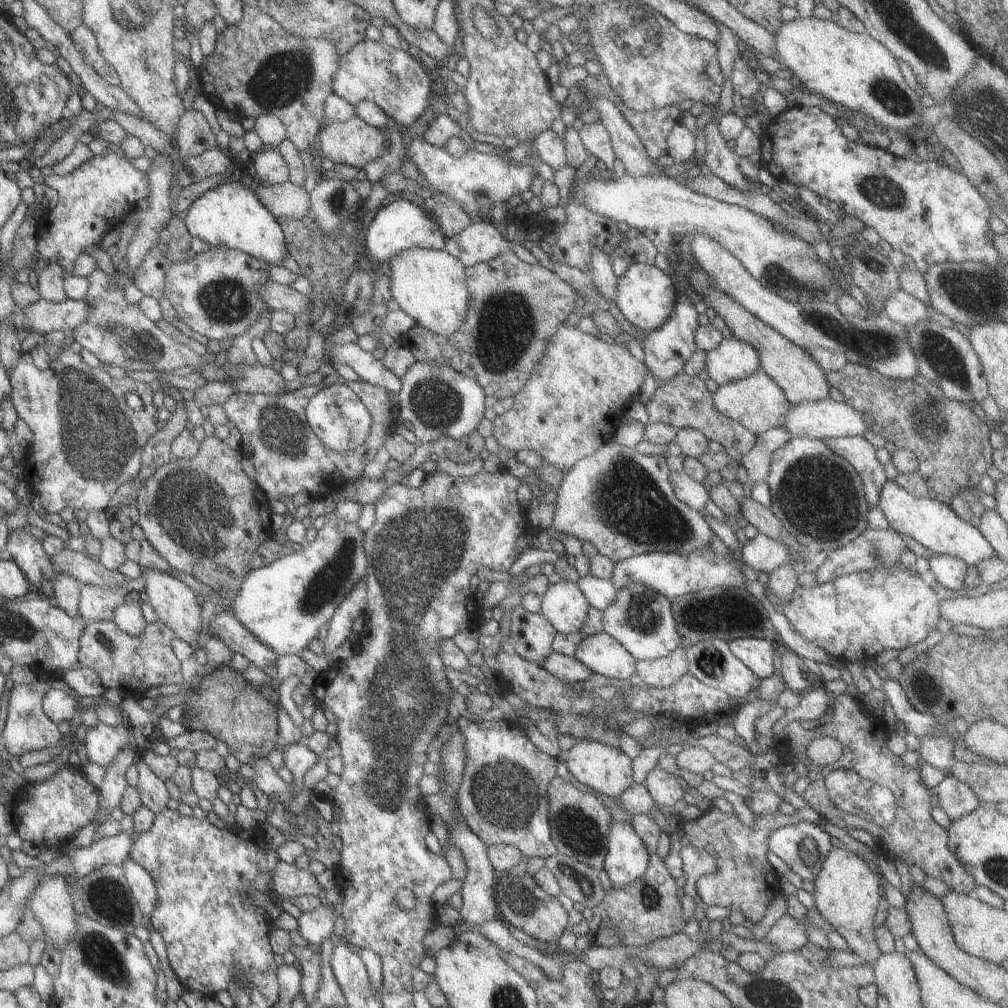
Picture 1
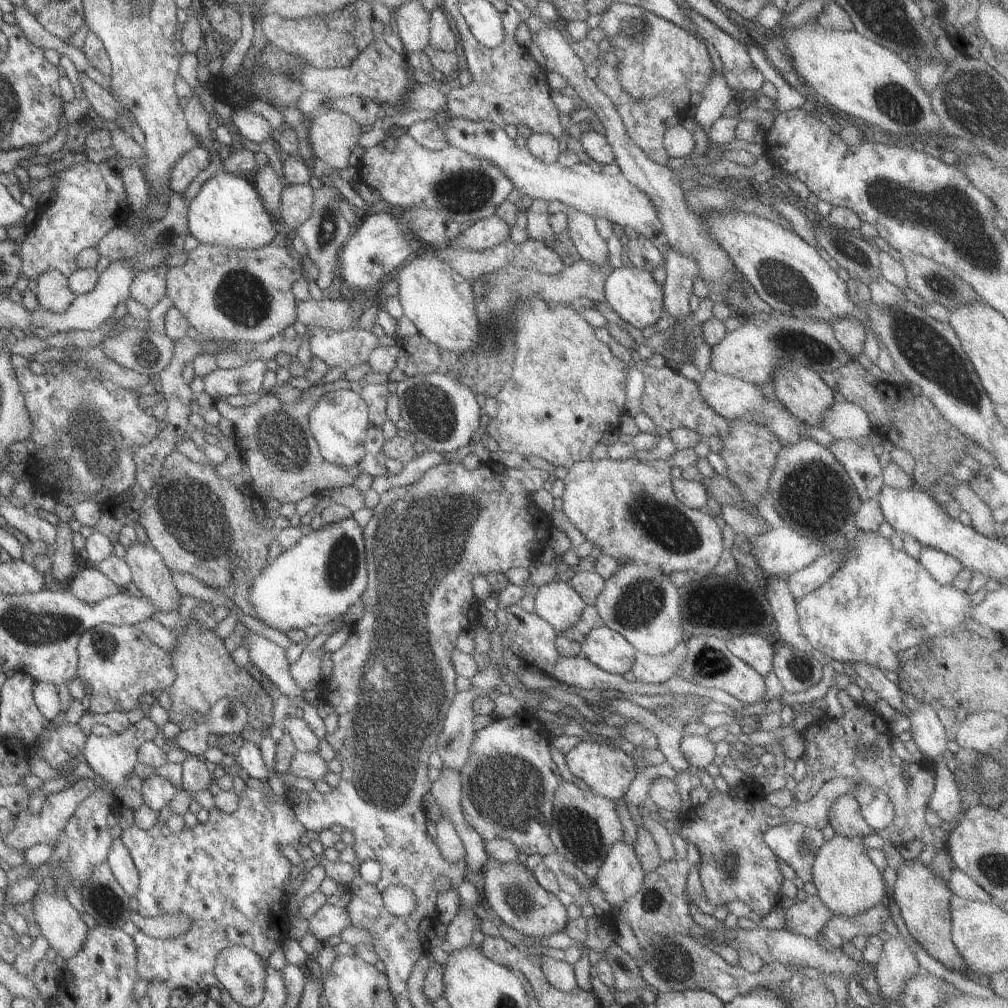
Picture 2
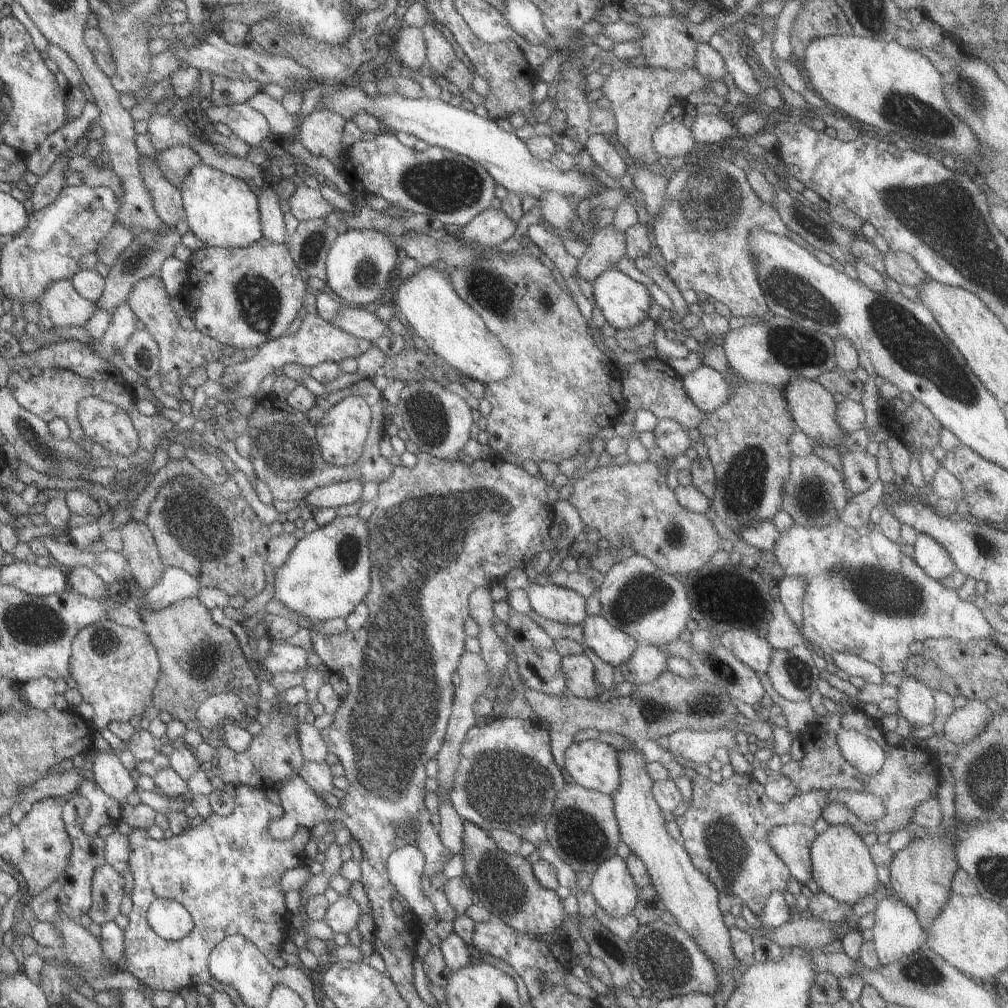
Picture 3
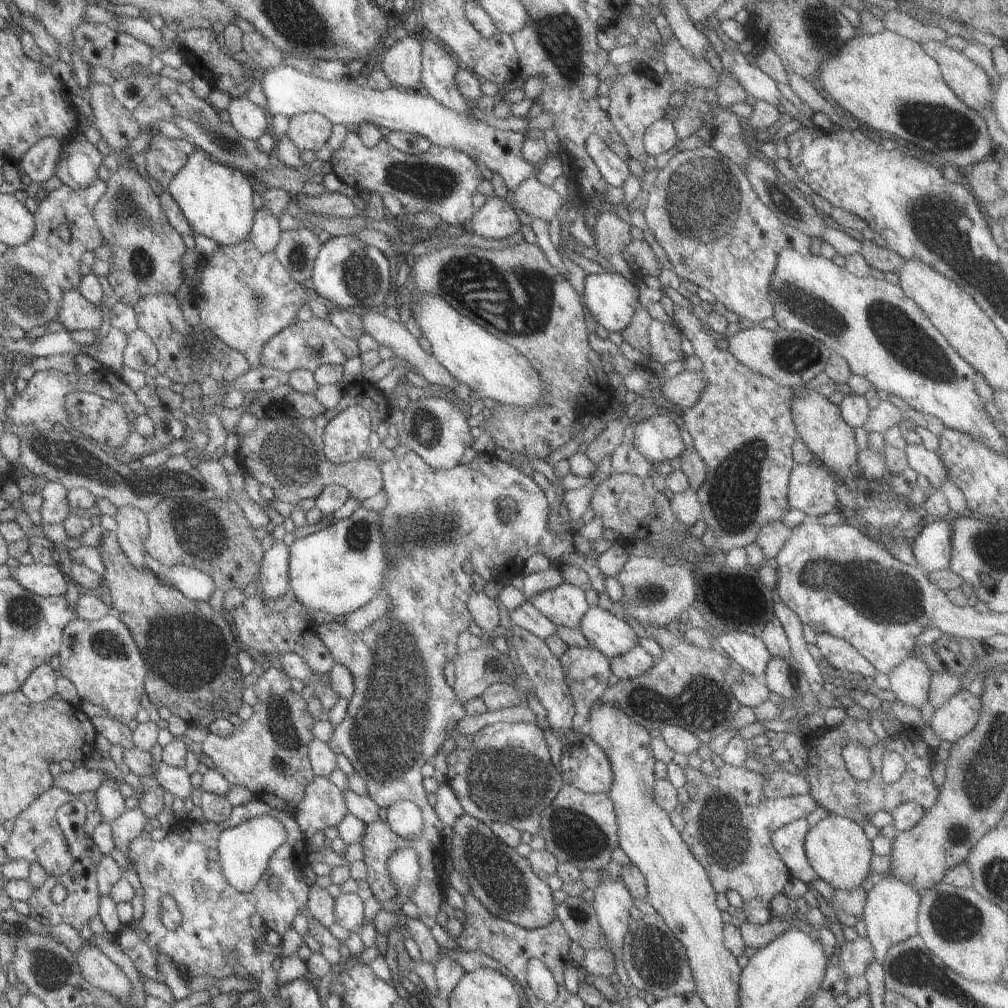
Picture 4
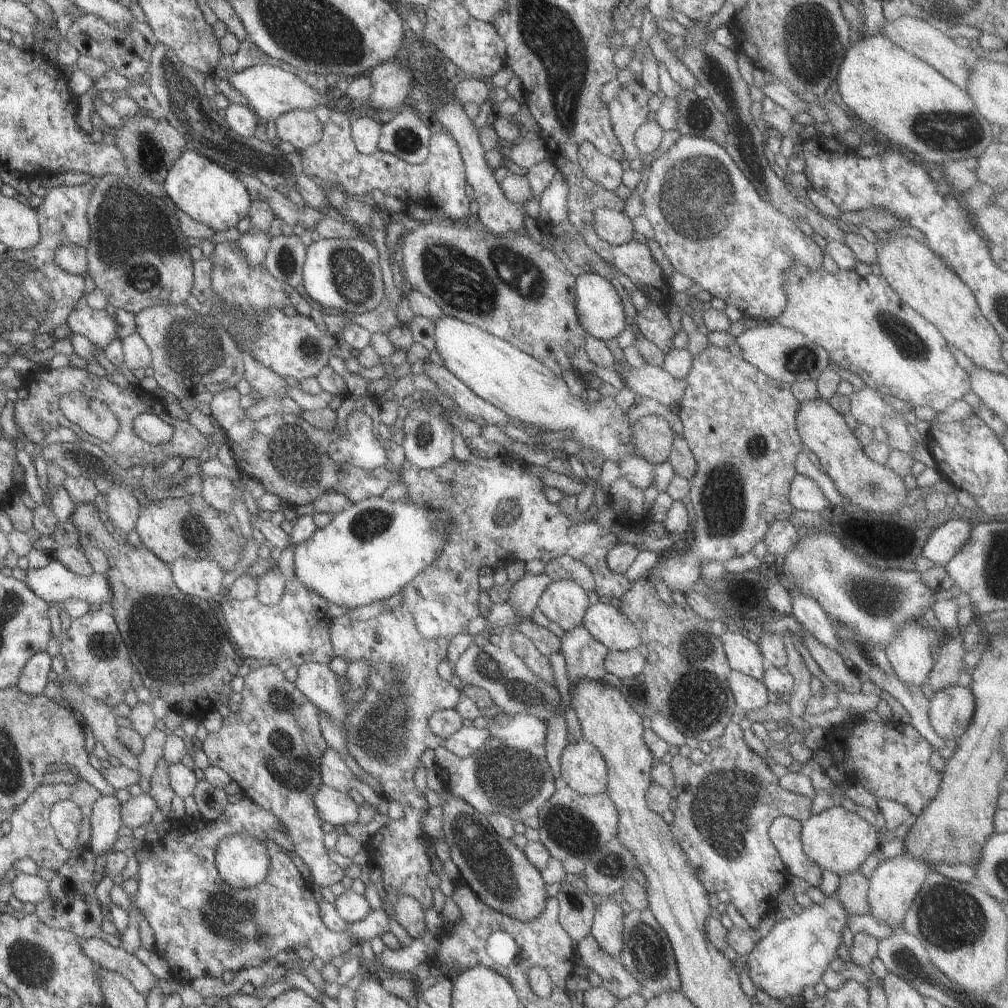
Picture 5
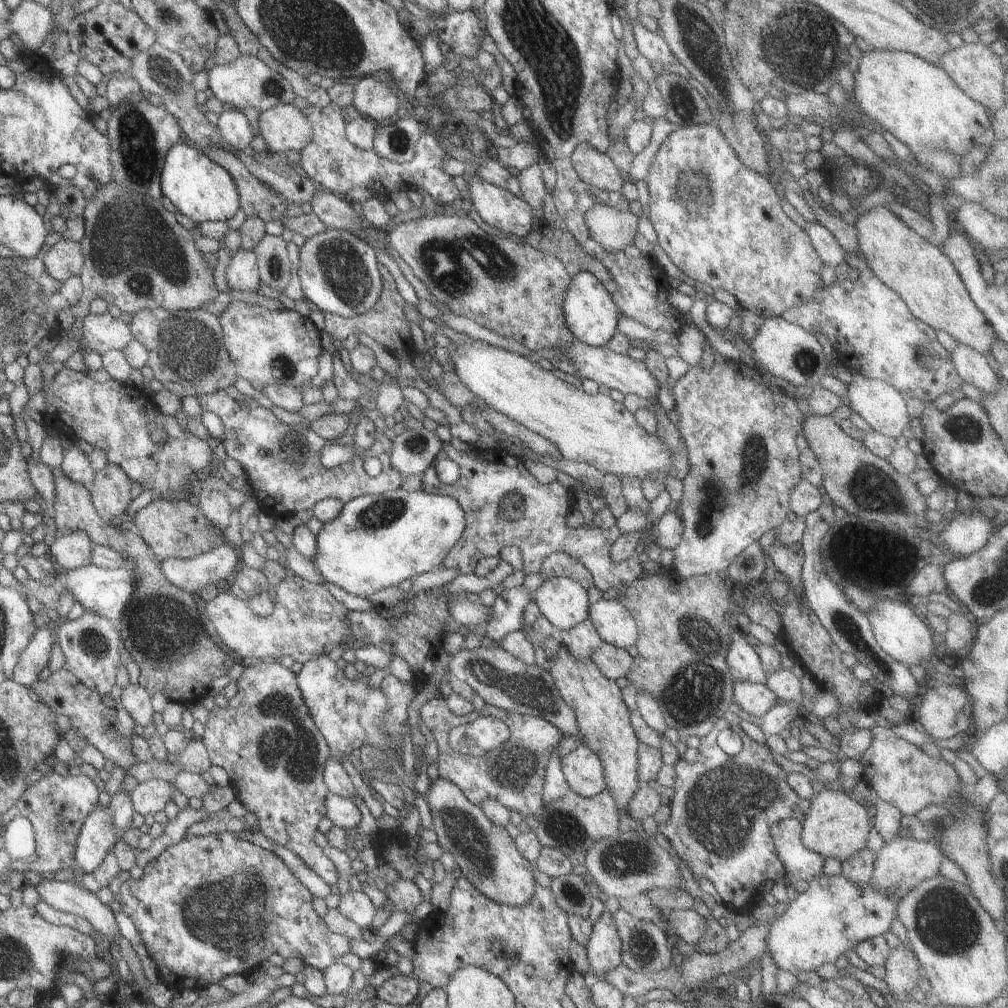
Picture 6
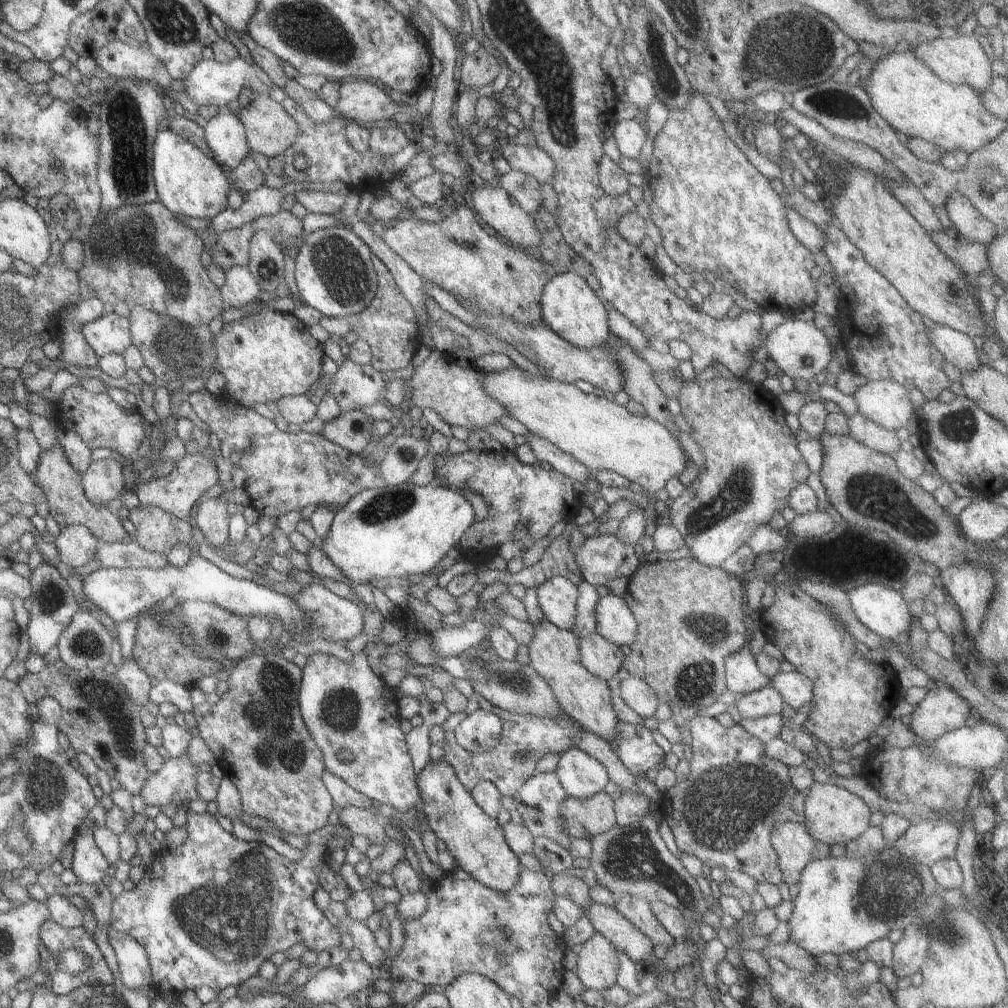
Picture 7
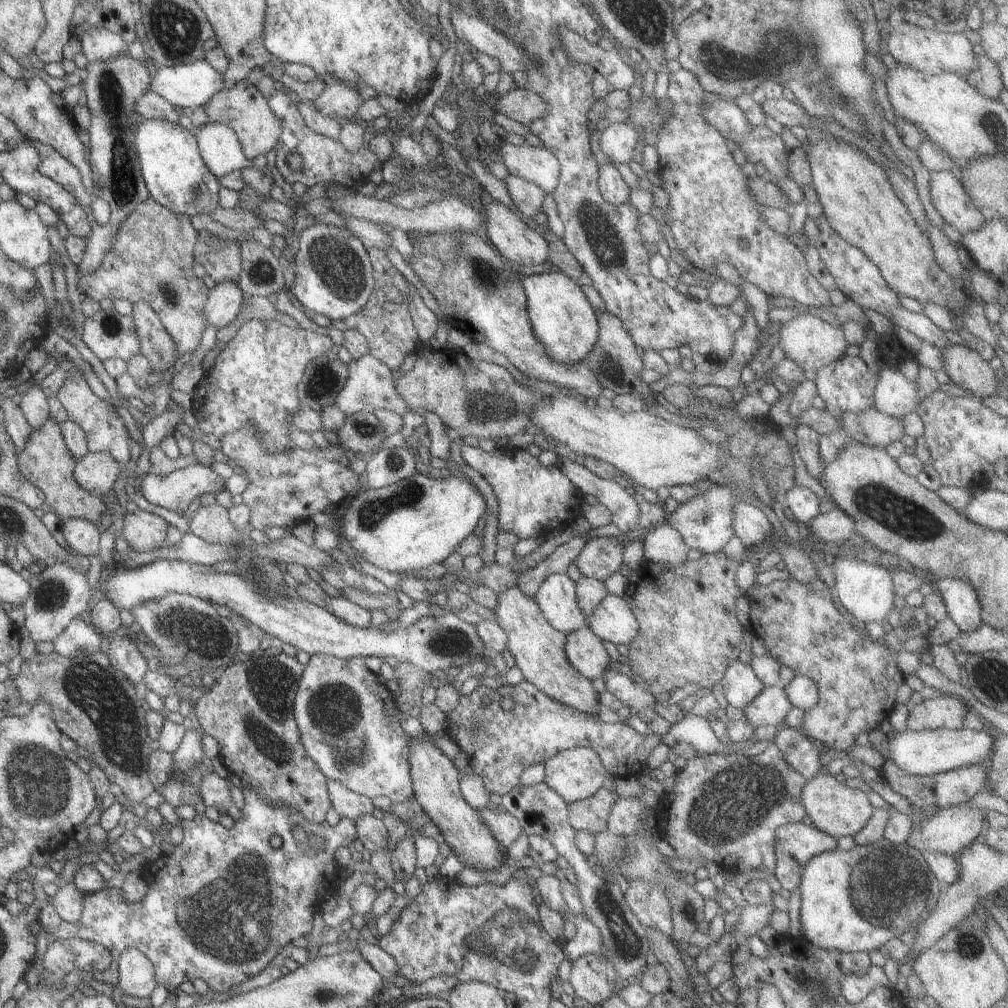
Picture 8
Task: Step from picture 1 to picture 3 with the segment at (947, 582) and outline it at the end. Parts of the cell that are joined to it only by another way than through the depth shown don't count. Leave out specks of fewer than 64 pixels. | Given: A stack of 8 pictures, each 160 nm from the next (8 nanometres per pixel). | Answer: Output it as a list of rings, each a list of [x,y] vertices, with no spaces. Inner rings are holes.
[[[917,533],[913,550],[913,560],[916,566],[929,578],[939,581],[954,572],[953,562],[949,554],[927,534]]]

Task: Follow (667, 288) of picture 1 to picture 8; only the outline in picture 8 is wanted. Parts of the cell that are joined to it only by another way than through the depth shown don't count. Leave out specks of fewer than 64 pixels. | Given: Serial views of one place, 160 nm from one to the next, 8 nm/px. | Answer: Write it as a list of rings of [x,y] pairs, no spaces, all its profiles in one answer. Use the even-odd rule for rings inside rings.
[[[554,269],[548,274],[523,277],[521,286],[531,334],[543,346],[547,358],[565,366],[579,364],[591,351],[598,334],[597,318],[589,297],[581,292],[575,280]]]

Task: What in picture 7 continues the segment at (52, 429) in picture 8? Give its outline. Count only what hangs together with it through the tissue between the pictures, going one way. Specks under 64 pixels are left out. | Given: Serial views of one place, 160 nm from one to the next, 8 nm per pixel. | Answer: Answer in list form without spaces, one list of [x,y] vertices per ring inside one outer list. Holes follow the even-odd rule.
[[[55,442],[49,450],[39,452],[39,460],[35,470],[31,472],[31,480],[45,494],[49,515],[55,520],[59,529],[70,525],[82,525],[90,534],[99,538],[102,543],[130,541],[117,514],[101,504],[90,504],[83,494],[79,474],[71,468],[59,442]]]

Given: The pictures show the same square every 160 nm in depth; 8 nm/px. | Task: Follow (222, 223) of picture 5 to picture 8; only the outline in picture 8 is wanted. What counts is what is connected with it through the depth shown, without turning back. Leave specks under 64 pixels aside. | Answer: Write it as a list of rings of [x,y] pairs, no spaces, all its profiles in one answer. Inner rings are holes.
[[[142,117],[133,126],[131,140],[148,198],[174,214],[187,217],[196,214],[209,215],[218,206],[217,190],[222,186],[201,162],[191,130],[185,130],[175,122]]]

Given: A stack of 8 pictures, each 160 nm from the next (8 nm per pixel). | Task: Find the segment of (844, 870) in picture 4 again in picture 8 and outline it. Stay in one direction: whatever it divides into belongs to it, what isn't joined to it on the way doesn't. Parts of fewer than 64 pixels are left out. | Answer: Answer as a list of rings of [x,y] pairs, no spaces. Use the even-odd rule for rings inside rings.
[[[817,772],[803,784],[799,798],[805,808],[806,821],[824,834],[839,839],[843,836],[854,836],[869,821],[874,808],[869,804],[866,795],[861,790],[837,782],[829,774]]]

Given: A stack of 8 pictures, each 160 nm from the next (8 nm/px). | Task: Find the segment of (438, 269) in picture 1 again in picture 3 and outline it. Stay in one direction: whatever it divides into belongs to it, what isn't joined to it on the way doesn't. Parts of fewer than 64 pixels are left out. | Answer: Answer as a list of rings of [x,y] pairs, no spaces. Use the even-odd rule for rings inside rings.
[[[418,266],[410,279],[390,291],[394,311],[401,313],[401,318],[409,323],[427,349],[453,370],[483,386],[501,382],[509,376],[511,354],[507,354],[505,346],[486,330],[471,306],[457,296],[447,274],[446,270]]]

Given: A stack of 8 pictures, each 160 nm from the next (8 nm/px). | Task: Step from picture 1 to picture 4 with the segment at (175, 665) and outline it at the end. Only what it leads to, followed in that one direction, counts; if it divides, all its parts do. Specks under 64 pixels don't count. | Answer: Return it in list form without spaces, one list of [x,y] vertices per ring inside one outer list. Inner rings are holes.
[[[106,614],[96,621],[74,619],[65,625],[56,655],[59,660],[60,676],[71,682],[81,701],[85,700],[100,706],[105,710],[107,717],[125,724],[134,718],[135,712],[140,707],[139,697],[144,693],[144,678],[148,670],[129,629],[117,614]]]

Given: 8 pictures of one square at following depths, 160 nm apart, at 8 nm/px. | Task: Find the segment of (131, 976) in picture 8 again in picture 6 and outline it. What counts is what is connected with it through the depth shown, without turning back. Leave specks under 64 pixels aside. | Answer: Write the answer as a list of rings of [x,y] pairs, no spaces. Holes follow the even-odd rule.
[[[41,879],[39,884],[33,886],[39,894],[39,901],[50,908],[71,913],[83,920],[93,930],[92,935],[100,934],[109,938],[111,943],[117,945],[119,937],[113,913],[108,906],[101,904],[95,894],[69,882],[57,882],[54,879]]]

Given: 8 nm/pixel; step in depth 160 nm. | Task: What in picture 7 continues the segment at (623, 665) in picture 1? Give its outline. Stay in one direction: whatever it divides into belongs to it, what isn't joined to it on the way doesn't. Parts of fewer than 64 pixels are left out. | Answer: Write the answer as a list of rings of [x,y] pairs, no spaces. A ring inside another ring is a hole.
[[[612,593],[600,597],[595,604],[595,633],[617,647],[635,640],[637,627],[624,599]]]

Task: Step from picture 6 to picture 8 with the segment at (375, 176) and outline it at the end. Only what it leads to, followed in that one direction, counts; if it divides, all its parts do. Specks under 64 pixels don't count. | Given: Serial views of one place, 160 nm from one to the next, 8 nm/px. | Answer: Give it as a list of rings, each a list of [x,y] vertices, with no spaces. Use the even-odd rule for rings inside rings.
[[[275,91],[269,97],[264,97],[271,114],[279,120],[279,140],[275,144],[275,168],[289,185],[299,182],[307,188],[315,185],[323,185],[325,182],[335,182],[339,174],[347,174],[347,182],[352,186],[361,185],[367,180],[367,174],[375,168],[382,167],[382,162],[364,146],[355,153],[349,153],[337,140],[322,136],[312,132],[305,126],[299,110],[296,108],[294,99],[289,99],[283,92]],[[295,152],[301,158],[301,168],[299,170],[289,170],[285,164],[285,156]]]

